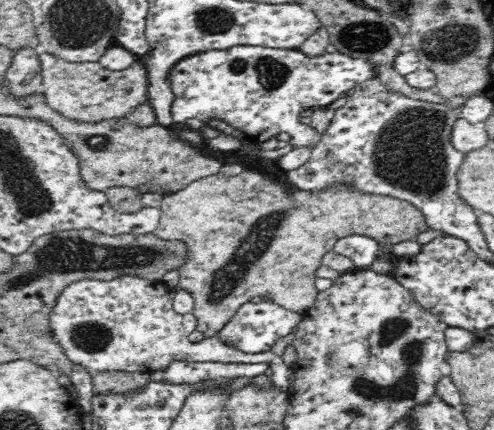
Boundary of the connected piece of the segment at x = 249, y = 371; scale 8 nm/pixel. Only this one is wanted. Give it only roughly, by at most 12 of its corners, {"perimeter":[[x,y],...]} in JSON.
{"perimeter":[[176,361],[149,373],[164,384],[256,377],[270,364]]}

